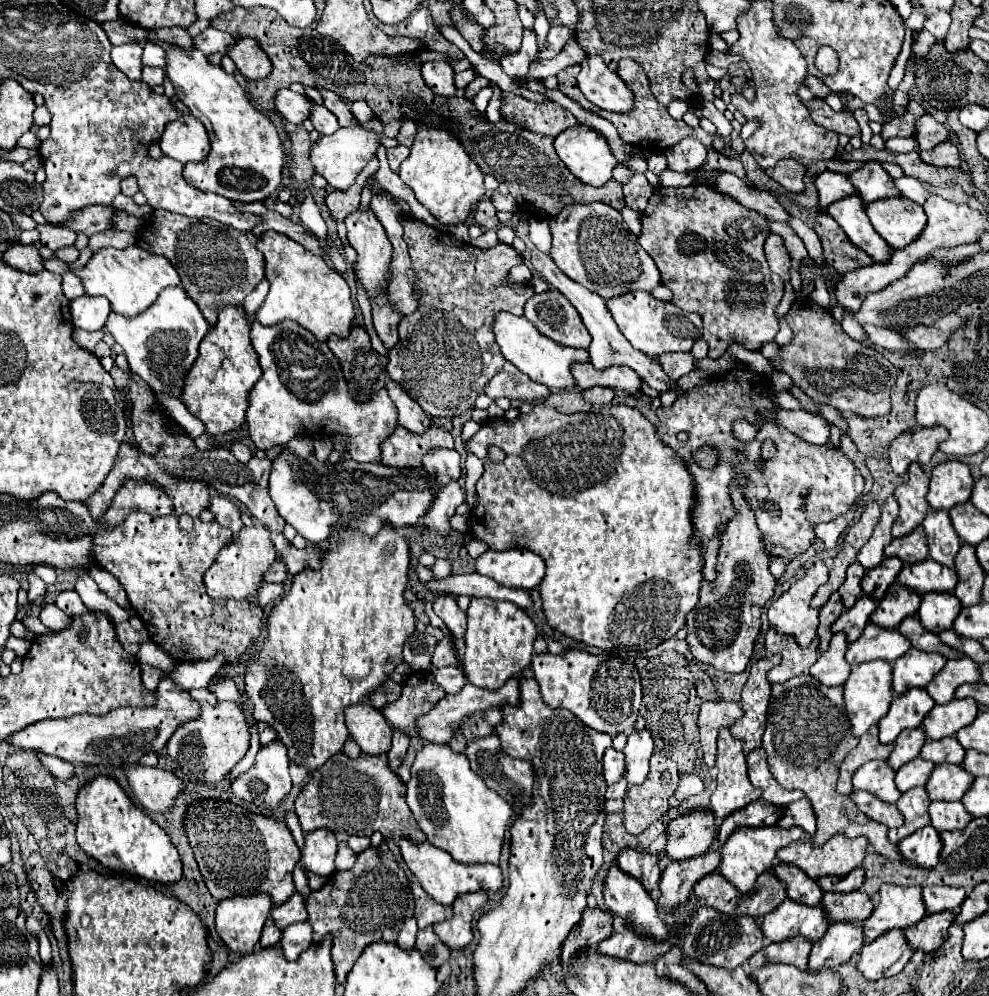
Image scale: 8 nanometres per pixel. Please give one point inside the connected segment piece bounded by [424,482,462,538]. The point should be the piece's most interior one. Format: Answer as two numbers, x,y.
438,518

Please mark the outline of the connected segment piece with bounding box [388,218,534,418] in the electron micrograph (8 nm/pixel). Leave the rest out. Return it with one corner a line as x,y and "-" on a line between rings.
406,218
404,240
408,244
410,260
416,270
416,286
420,290
420,308
404,316
400,322
400,342
390,350
388,374
396,380
410,398
414,398
422,410
436,418
452,418
460,416
474,408
474,400
484,392
484,386
500,368
504,366
504,356
500,354
498,344
494,342
492,322
494,314
500,310
522,316
526,300
534,294
528,284
510,284
502,286
508,270
522,262
522,256
508,244
498,242
490,250
480,250
468,242
460,242
450,232
440,232
432,226
426,226
420,220

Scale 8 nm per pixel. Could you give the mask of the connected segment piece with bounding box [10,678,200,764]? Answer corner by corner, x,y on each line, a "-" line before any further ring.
164,678
158,686
158,702
154,708
118,708
102,718
82,714
66,720
42,720
16,732
16,736
10,736
10,744
18,750
58,756
70,764
102,764
106,762
108,752
112,758
120,758
126,764
136,764
144,754
166,748
174,730
198,712
200,708
190,694
172,678

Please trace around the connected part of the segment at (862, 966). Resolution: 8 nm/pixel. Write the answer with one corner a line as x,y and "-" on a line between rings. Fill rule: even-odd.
902,930
886,932
884,936
864,944
858,960
858,970
868,980
880,980
888,976
896,976
904,970
914,950
906,944
906,936

